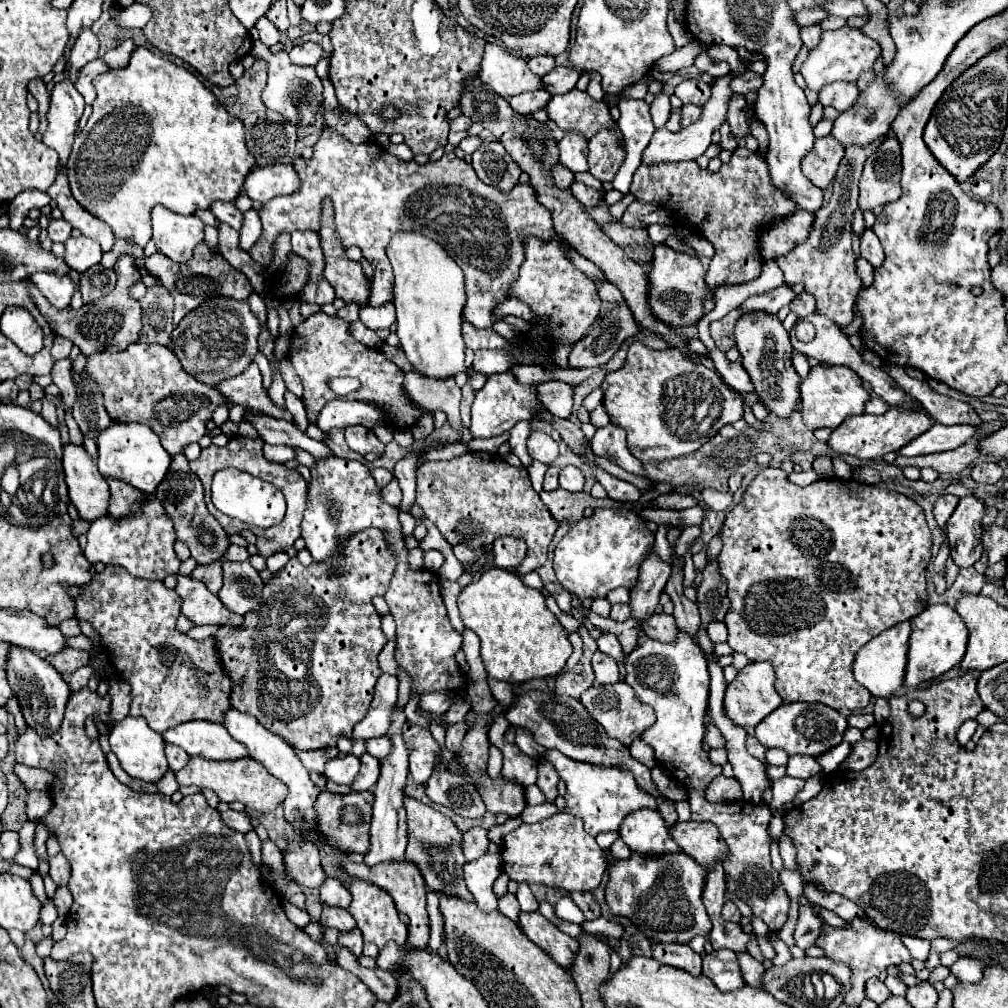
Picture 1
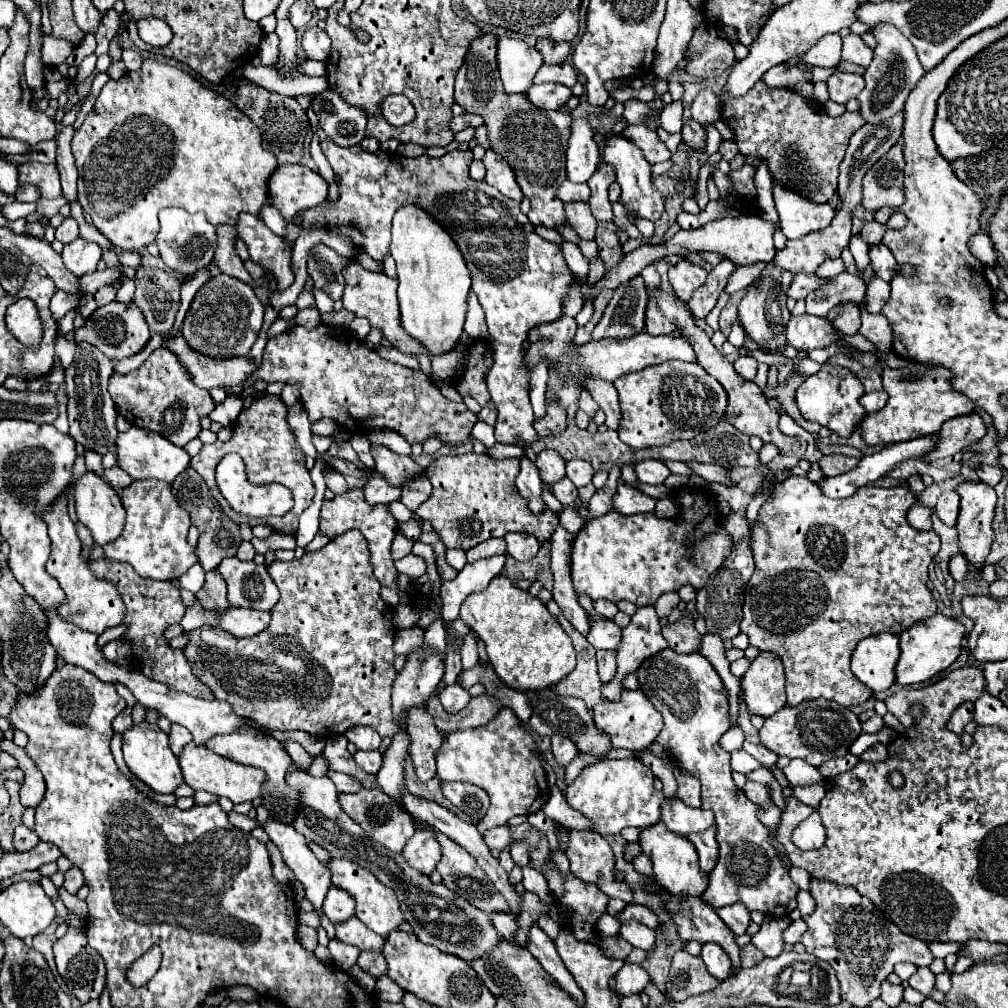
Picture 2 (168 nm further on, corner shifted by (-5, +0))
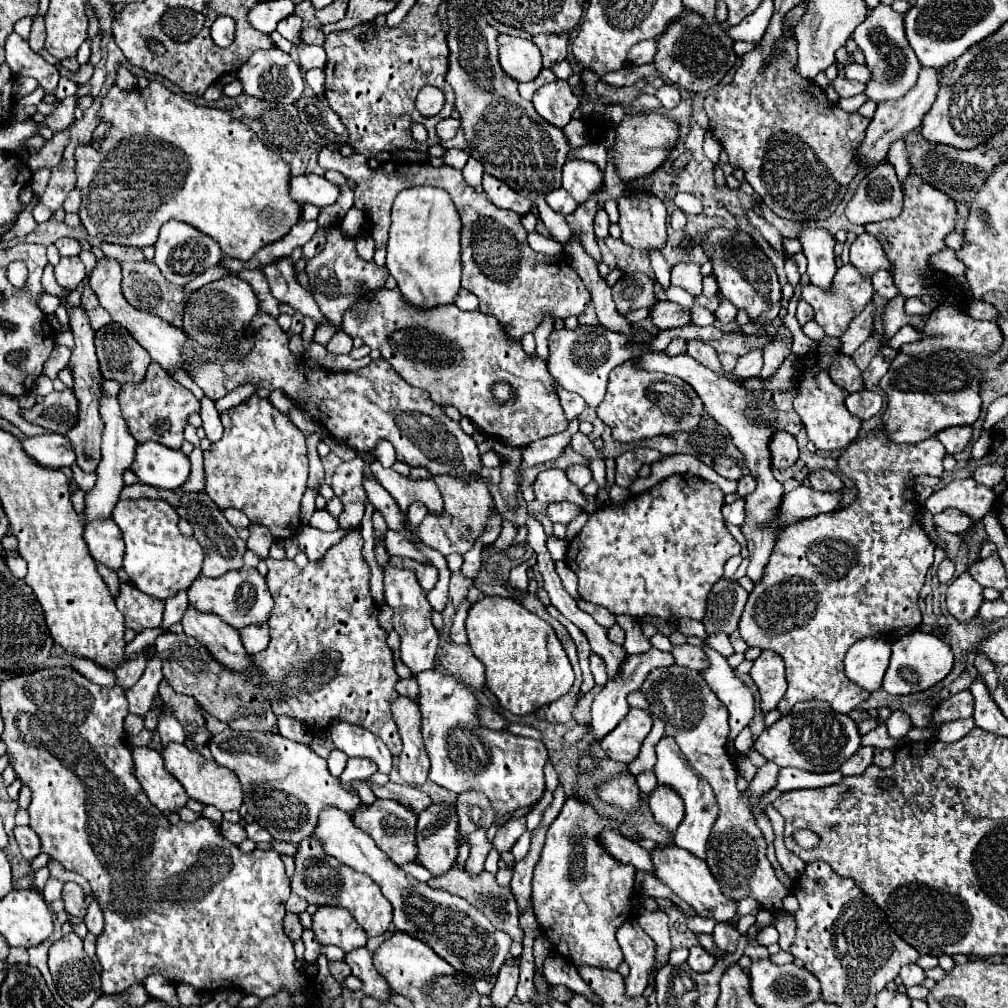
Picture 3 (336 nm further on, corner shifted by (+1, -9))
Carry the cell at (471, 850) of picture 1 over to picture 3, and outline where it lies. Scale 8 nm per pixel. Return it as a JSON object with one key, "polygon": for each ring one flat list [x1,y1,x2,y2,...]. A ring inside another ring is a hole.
{"polygon":[[513,817,509,819,505,825,501,825,501,829,497,831,495,839,493,839,493,847,497,851,509,851,513,847,513,843,527,831,525,825,525,817]]}

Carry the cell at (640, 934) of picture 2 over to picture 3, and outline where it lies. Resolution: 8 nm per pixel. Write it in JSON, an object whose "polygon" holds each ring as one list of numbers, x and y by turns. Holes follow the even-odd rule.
{"polygon":[[627,921,617,931,619,945,623,949,625,961,631,969,629,977,625,979,627,995,639,997,643,995,651,971,655,967,655,941,637,925,637,921]]}

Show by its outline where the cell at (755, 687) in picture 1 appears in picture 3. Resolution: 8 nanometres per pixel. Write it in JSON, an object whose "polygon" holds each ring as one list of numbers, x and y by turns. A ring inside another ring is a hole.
{"polygon":[[763,651,751,669,751,677,761,693,761,709,771,711,785,695,785,665,775,651]]}

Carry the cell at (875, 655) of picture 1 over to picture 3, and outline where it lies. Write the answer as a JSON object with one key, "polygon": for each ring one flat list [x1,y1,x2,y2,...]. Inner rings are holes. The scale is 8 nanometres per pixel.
{"polygon":[[865,637,853,643,845,655,845,675,867,691,881,687,883,675,889,667,891,643,885,639]]}

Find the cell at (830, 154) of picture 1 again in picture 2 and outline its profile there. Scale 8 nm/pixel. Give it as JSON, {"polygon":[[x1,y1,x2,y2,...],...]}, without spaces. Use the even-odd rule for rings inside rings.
{"polygon":[[757,82,745,96,727,100,723,106,721,120,733,130,735,142,745,156,759,156,769,164,769,172,775,180,781,180,785,186,797,190,799,194,811,198,813,202,829,202,837,192,839,164,845,156,849,138,865,124,859,112,845,112,841,118,829,118,821,110,813,110,801,96,785,88,767,88,763,82]]}

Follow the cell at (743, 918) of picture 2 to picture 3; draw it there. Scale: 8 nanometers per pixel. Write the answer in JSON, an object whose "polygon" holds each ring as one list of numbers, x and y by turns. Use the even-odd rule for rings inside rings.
{"polygon":[[717,923,713,931,713,943,721,953,733,953,737,949,739,937,741,937,739,931,729,923]]}

